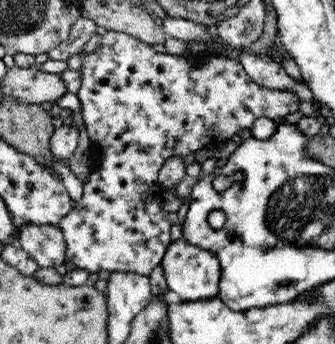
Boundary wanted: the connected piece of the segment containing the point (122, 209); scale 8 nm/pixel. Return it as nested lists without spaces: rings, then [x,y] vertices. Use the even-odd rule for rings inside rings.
[[[103,31],[100,47],[91,54],[86,53],[84,60],[82,60],[82,68],[80,68],[80,79],[82,79],[82,86],[78,89],[77,96],[82,104],[81,114],[86,124],[88,138],[90,139],[90,156],[95,163],[91,165],[91,172],[86,182],[83,182],[83,195],[77,201],[75,209],[71,210],[58,223],[64,243],[66,245],[66,258],[72,262],[77,268],[86,270],[89,273],[98,273],[100,270],[108,270],[108,272],[136,272],[138,274],[148,276],[158,264],[161,263],[164,251],[172,242],[170,240],[170,227],[172,224],[169,220],[169,213],[162,209],[162,188],[157,182],[157,176],[162,165],[170,158],[170,156],[181,156],[186,160],[188,154],[202,150],[202,148],[214,148],[220,142],[230,139],[236,139],[238,132],[244,131],[244,128],[251,129],[254,120],[266,116],[271,118],[279,124],[288,114],[298,112],[300,108],[300,97],[296,93],[288,91],[288,89],[270,89],[259,86],[254,83],[244,67],[240,65],[237,60],[228,58],[220,54],[219,56],[204,55],[194,56],[189,55],[172,55],[169,53],[158,53],[152,49],[151,45],[142,42],[129,34],[116,31]]]

